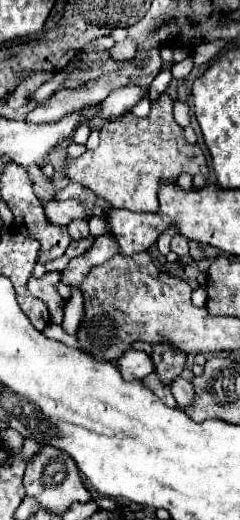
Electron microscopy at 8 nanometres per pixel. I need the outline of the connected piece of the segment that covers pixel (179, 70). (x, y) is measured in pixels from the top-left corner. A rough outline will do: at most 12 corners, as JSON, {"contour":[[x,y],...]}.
{"contour":[[191,57],[175,63],[172,76],[183,79],[193,69]]}

